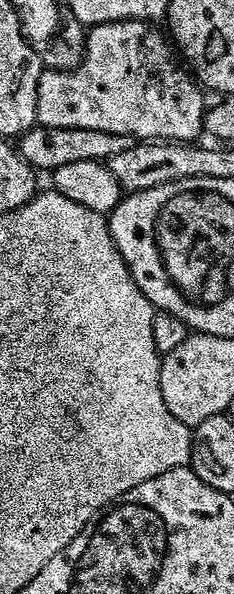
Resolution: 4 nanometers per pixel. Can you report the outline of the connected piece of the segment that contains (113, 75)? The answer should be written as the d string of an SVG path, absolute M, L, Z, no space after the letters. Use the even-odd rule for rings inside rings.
M110 20L90 25L82 60L73 68L48 68L41 74L37 82L36 121L45 128L105 130L109 134L133 136L136 141L194 141L198 137L195 135L204 131L204 93L181 63L172 41L155 27L145 20Z

